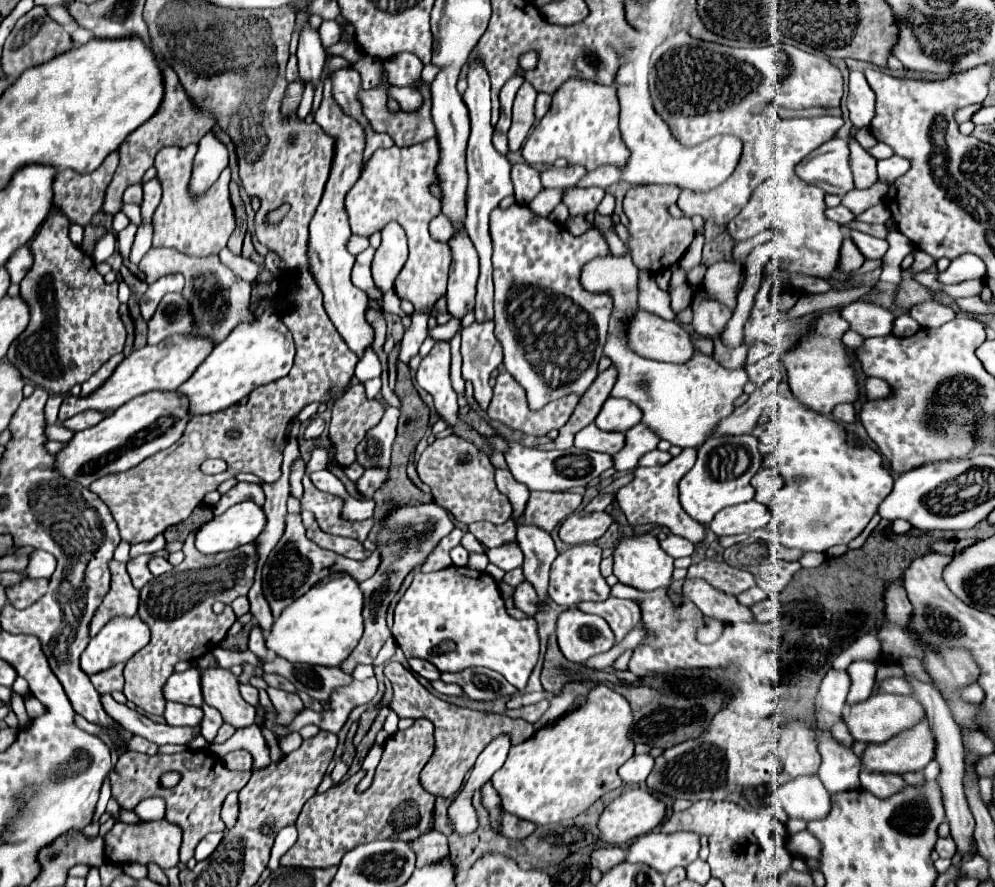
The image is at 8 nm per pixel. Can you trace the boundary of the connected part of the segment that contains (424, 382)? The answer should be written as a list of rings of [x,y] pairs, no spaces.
[[[438,341],[436,347],[422,359],[422,363],[420,363],[420,367],[418,367],[418,373],[416,373],[416,381],[418,381],[418,385],[420,385],[424,391],[428,391],[428,393],[434,397],[434,407],[436,407],[436,411],[444,417],[444,421],[448,423],[448,427],[454,427],[454,429],[456,429],[458,435],[470,439],[470,441],[472,441],[476,447],[480,447],[486,455],[490,453],[490,447],[486,445],[486,441],[490,441],[494,449],[498,449],[498,451],[502,451],[502,453],[506,451],[502,439],[498,439],[498,437],[484,437],[484,435],[480,435],[478,431],[474,431],[470,425],[466,425],[464,421],[460,421],[460,419],[456,417],[456,415],[458,415],[456,397],[458,397],[458,395],[456,395],[456,391],[452,389],[452,383],[450,383],[450,345],[448,345],[446,341]]]

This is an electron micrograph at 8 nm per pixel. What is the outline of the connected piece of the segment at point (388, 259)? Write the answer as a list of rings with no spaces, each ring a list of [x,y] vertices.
[[[392,221],[382,229],[382,245],[378,247],[372,261],[372,277],[374,283],[384,291],[386,313],[399,315],[405,330],[411,325],[411,318],[400,308],[400,299],[394,293],[394,279],[406,263],[406,257],[408,245],[404,245],[402,227]]]

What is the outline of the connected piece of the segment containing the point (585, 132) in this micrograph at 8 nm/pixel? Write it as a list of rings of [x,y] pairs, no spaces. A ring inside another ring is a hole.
[[[570,79],[556,91],[544,119],[530,131],[522,147],[522,157],[526,163],[554,163],[564,157],[568,163],[584,165],[588,171],[600,165],[624,169],[628,163],[628,147],[620,139],[618,115],[620,101],[616,99],[614,87],[596,85],[586,79]]]

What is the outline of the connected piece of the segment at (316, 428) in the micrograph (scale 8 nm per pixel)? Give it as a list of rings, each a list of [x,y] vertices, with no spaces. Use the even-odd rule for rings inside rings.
[[[312,417],[310,423],[308,423],[308,427],[304,429],[304,439],[306,441],[308,439],[316,439],[318,435],[322,435],[322,431],[324,431],[324,421],[320,417]]]

